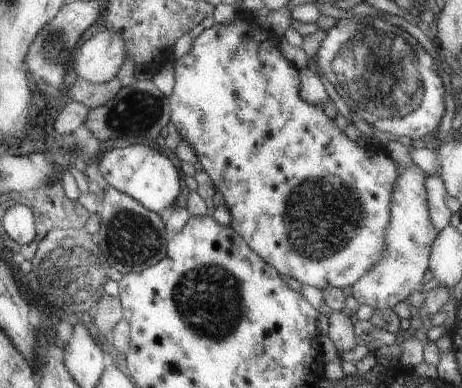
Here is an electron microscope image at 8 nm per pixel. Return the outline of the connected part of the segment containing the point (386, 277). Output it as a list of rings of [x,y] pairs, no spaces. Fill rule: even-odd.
[[[396,164],[399,177],[391,196],[391,221],[384,237],[387,246],[385,257],[352,286],[354,298],[374,309],[392,309],[414,291],[422,290],[424,272],[429,268],[429,256],[438,234],[428,215],[428,196],[424,189],[428,175],[420,167],[404,168]]]

